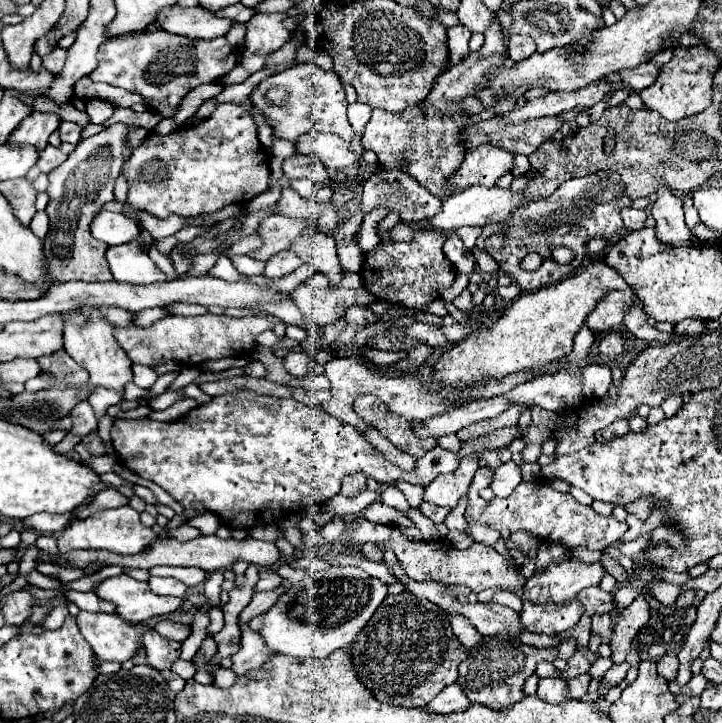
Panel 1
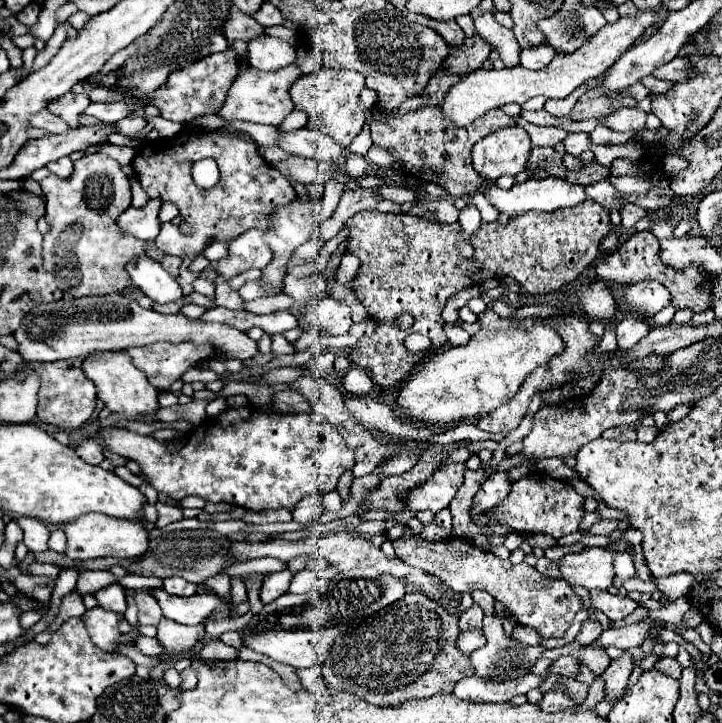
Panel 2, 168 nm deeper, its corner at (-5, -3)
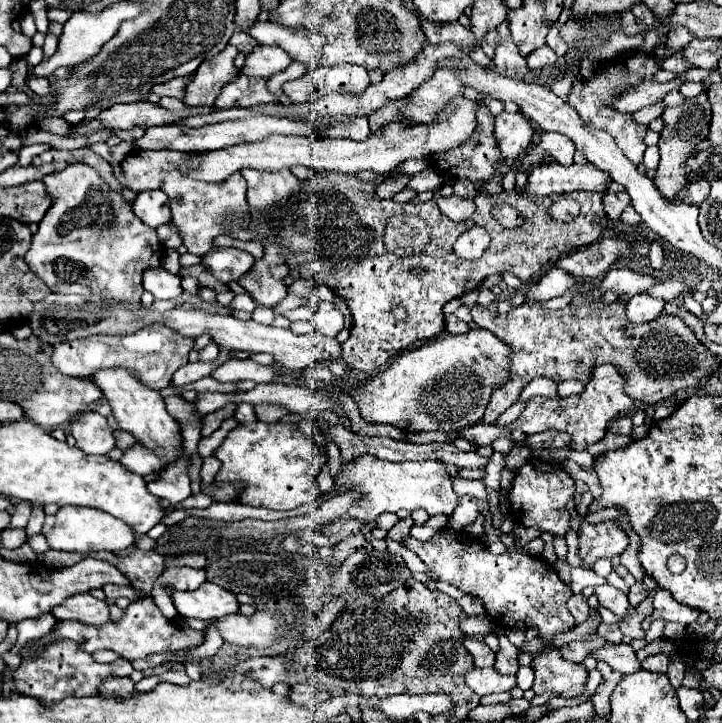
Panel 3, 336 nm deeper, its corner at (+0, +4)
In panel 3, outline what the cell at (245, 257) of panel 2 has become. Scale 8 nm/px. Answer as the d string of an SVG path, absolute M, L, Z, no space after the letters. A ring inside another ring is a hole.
M213 248L203 256L203 264L217 280L227 284L231 280L239 280L239 276L251 270L255 258L249 252L237 248Z

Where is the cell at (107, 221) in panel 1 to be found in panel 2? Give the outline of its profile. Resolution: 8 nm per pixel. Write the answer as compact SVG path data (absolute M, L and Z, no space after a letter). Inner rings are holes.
M150 199L142 207L130 207L118 217L118 227L122 233L134 235L144 241L152 241L160 233L160 221L158 221L158 209L162 201L160 199Z

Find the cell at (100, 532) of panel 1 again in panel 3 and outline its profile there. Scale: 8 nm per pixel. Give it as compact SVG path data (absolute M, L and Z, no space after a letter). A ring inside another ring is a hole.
M63 506L59 508L59 512L55 514L57 522L53 526L53 530L47 534L47 542L53 550L65 550L65 552L95 552L95 550L123 550L127 546L131 546L135 542L135 534L133 530L117 520L115 516L97 510L97 508L77 508L77 506Z

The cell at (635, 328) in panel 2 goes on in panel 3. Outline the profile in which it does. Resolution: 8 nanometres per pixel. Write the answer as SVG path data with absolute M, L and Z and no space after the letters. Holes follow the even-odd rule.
M635 294L625 306L627 320L631 324L651 322L663 312L663 306L665 306L665 300L661 300L661 298L651 298L647 294Z

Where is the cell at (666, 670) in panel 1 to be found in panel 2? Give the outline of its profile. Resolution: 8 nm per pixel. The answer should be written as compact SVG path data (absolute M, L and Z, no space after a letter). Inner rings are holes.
M664 657L664 659L658 659L654 667L656 667L658 671L662 671L664 675L668 675L668 677L674 677L674 679L680 679L680 673L682 673L682 667L680 667L680 663L678 663L676 659L668 659L668 657Z

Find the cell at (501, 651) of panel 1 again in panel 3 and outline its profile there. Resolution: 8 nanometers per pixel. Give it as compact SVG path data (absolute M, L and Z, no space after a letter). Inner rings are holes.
M605 644L597 650L593 650L591 656L595 660L607 662L613 670L617 670L621 674L633 674L633 672L641 670L641 662L635 658L635 650L629 644L619 644L619 646Z

